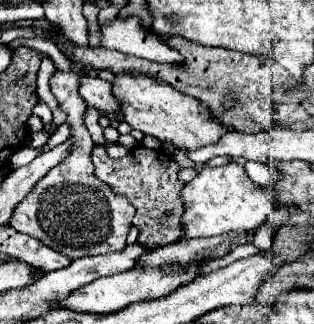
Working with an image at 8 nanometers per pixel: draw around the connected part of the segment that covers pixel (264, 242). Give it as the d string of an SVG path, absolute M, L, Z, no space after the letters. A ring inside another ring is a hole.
M270 223L258 227L256 237L254 237L254 245L256 245L260 251L268 251L270 245L272 245L272 233L274 233L274 231L276 231L276 229L274 229Z

